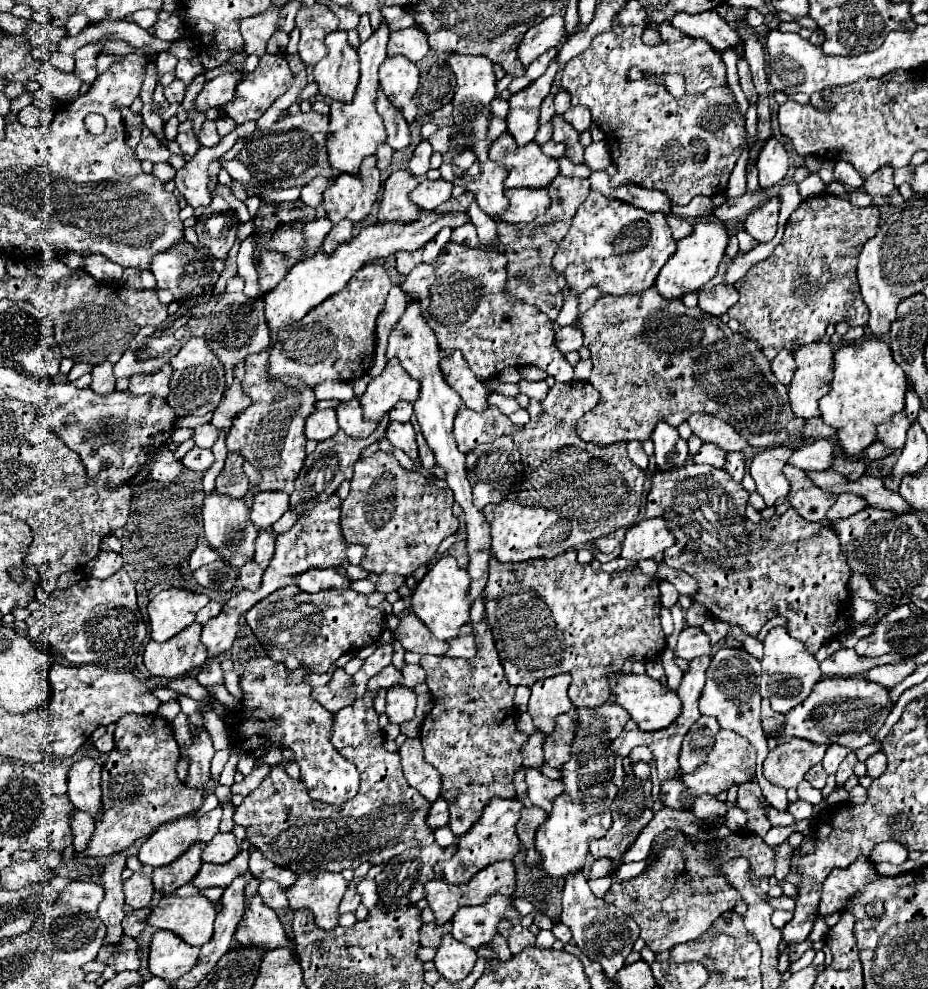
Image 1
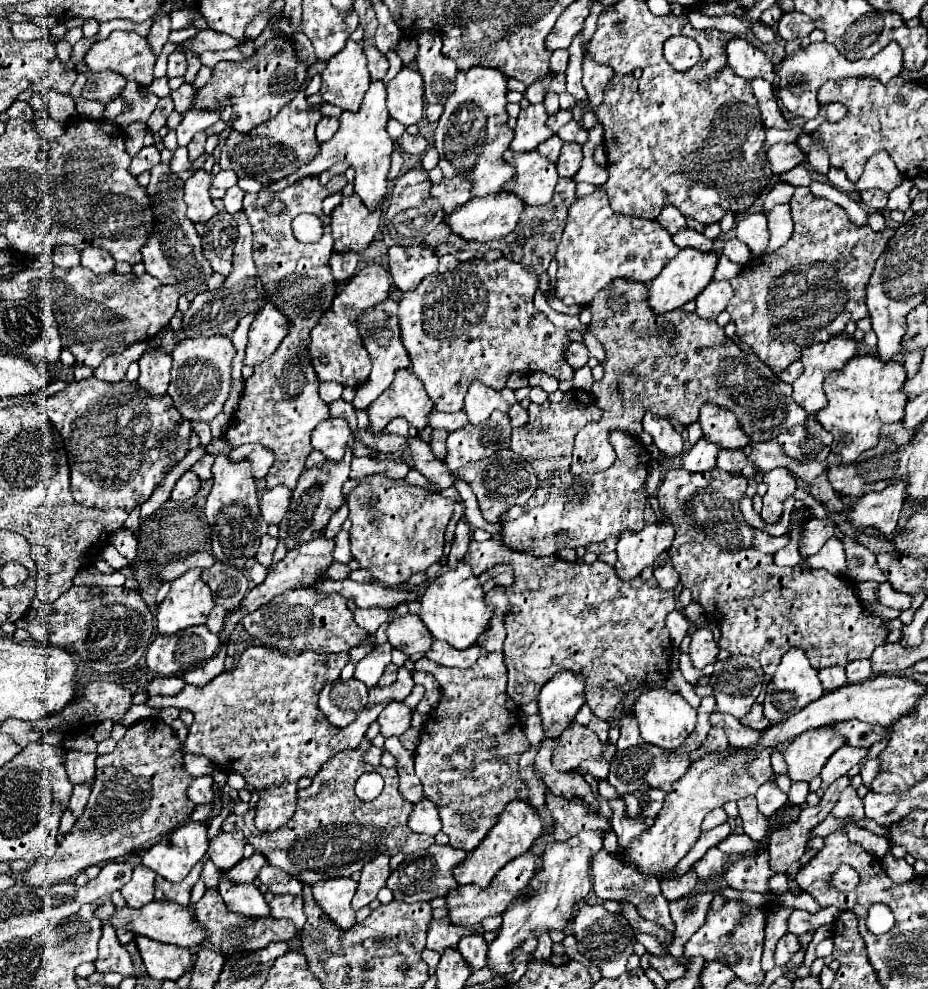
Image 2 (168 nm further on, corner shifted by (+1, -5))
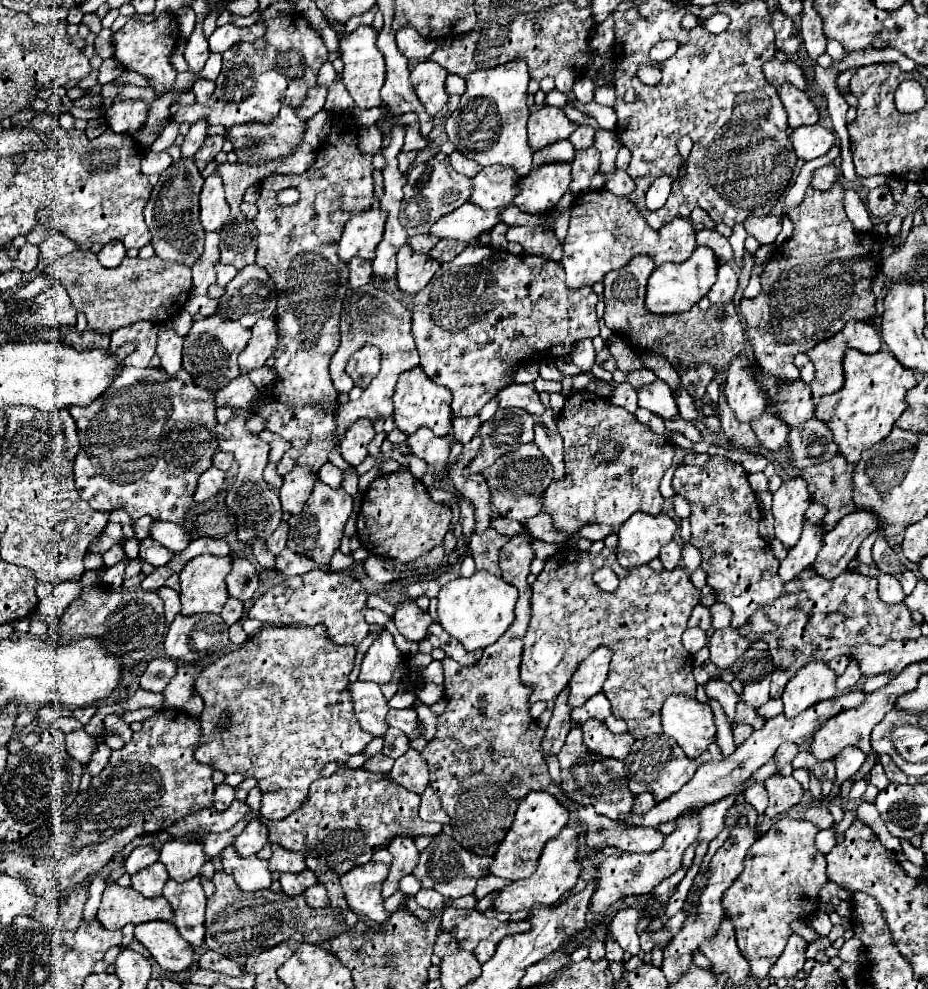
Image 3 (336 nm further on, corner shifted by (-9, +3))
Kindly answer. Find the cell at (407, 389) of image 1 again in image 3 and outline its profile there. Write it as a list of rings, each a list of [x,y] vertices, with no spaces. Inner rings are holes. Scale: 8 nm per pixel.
[[[414,367],[408,373],[402,373],[398,377],[392,401],[394,401],[394,423],[400,431],[410,435],[418,427],[428,427],[440,437],[444,437],[452,431],[452,425],[450,425],[452,423],[452,411],[450,411],[452,397],[450,397],[450,391],[446,387],[440,387],[440,385],[432,383],[430,377],[420,367]]]

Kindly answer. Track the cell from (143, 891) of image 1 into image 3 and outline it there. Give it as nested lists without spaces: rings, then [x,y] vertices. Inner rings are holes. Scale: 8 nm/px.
[[[156,861],[152,867],[146,867],[136,875],[132,875],[132,887],[144,897],[158,897],[162,895],[162,887],[166,879],[168,879],[168,871],[160,861]]]

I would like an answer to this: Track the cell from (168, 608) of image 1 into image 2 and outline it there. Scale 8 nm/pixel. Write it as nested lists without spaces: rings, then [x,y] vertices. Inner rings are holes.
[[[190,569],[172,581],[168,597],[158,605],[158,631],[174,635],[180,629],[202,625],[212,607],[214,599],[202,581],[202,569]]]

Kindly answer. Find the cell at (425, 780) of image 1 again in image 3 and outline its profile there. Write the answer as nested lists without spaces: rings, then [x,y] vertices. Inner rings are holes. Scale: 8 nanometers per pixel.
[[[408,747],[408,751],[396,759],[396,763],[390,771],[390,777],[394,783],[420,795],[428,787],[426,761],[420,757],[420,753],[416,749]]]

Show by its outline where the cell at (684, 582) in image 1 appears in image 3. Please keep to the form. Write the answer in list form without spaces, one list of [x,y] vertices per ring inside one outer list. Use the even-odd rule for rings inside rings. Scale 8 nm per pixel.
[[[670,541],[668,545],[664,545],[664,549],[660,551],[658,557],[660,557],[664,569],[676,569],[680,565],[680,559],[682,559],[682,549],[676,541]]]

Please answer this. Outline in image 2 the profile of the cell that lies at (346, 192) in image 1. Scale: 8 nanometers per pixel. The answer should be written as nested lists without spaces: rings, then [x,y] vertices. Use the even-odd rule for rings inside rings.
[[[358,195],[344,197],[342,205],[336,207],[332,213],[334,251],[336,253],[364,251],[372,243],[378,231],[378,223],[380,223],[380,211],[370,213],[366,205],[362,205]]]

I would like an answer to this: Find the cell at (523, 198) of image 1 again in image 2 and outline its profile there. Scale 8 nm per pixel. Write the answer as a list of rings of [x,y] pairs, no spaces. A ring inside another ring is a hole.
[[[500,191],[496,195],[474,197],[466,205],[462,205],[454,213],[450,213],[444,219],[444,223],[458,237],[462,237],[466,241],[482,241],[484,243],[484,241],[494,241],[498,237],[506,237],[514,229],[514,225],[518,223],[518,217],[520,217],[522,211],[524,211],[524,205],[522,205],[522,201],[518,201],[518,197],[514,197],[512,193],[502,193]]]

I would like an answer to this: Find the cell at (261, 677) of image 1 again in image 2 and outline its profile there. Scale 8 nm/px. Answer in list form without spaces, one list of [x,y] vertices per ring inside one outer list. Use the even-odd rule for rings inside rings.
[[[248,645],[244,653],[240,655],[240,661],[230,671],[222,671],[218,677],[214,677],[204,687],[186,685],[178,695],[172,697],[148,697],[146,705],[160,711],[166,707],[178,707],[178,709],[190,709],[194,713],[194,723],[188,731],[188,737],[182,745],[184,753],[192,755],[204,755],[208,757],[216,767],[220,767],[226,773],[240,773],[248,785],[252,785],[258,795],[260,803],[256,807],[254,825],[260,831],[276,831],[284,827],[290,817],[296,811],[296,791],[298,781],[302,777],[314,777],[318,769],[342,749],[356,749],[362,743],[362,737],[370,723],[376,721],[380,711],[386,705],[372,705],[368,711],[362,711],[360,717],[346,729],[334,727],[324,713],[318,709],[318,695],[324,689],[324,685],[334,683],[340,677],[340,671],[348,663],[348,653],[314,653],[304,651],[296,657],[288,657],[284,651],[266,647],[266,645]]]

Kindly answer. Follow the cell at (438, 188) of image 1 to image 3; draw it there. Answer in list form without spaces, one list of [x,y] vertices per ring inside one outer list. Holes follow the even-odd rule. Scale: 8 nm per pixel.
[[[504,165],[484,167],[478,175],[472,177],[472,197],[468,201],[482,209],[506,207],[518,193],[518,179],[520,177]]]

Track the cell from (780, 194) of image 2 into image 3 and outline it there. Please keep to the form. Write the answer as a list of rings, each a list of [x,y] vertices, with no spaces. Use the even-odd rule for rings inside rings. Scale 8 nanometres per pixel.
[[[828,165],[828,167],[822,167],[822,169],[814,171],[810,187],[824,191],[824,189],[830,189],[836,181],[838,181],[838,171],[836,171],[834,165]]]

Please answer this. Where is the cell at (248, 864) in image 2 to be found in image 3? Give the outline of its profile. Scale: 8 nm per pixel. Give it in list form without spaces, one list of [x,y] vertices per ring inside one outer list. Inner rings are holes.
[[[276,843],[270,845],[272,847],[272,857],[268,859],[268,867],[270,871],[290,871],[290,873],[300,873],[302,869],[306,869],[304,857],[302,853],[292,853]]]

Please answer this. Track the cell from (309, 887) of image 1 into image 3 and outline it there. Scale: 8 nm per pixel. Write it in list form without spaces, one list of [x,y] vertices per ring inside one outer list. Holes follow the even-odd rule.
[[[366,863],[350,869],[340,877],[340,885],[344,889],[344,897],[348,901],[348,907],[354,913],[364,913],[368,919],[382,923],[390,917],[388,911],[384,911],[380,897],[380,883],[388,875],[388,865],[382,863]]]

